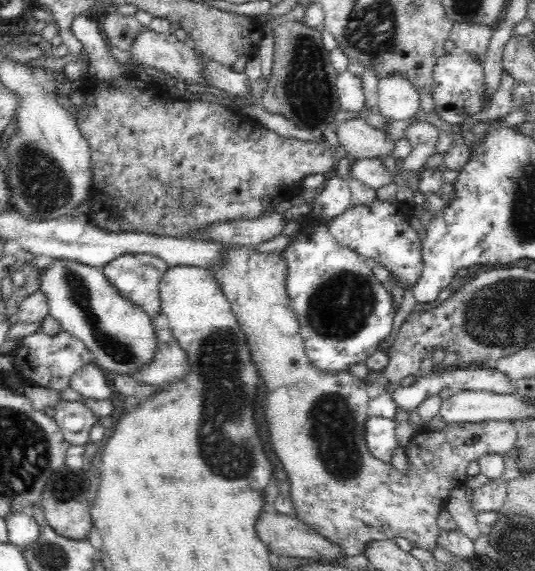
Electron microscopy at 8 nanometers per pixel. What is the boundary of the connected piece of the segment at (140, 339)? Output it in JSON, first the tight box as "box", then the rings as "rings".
{"box":[40,260,158,376],"rings":[[[54,260],[40,275],[40,290],[47,297],[50,315],[59,321],[63,331],[86,344],[95,365],[108,375],[134,376],[158,352],[152,318],[139,306],[119,296],[101,270],[102,267],[72,260]]]}

